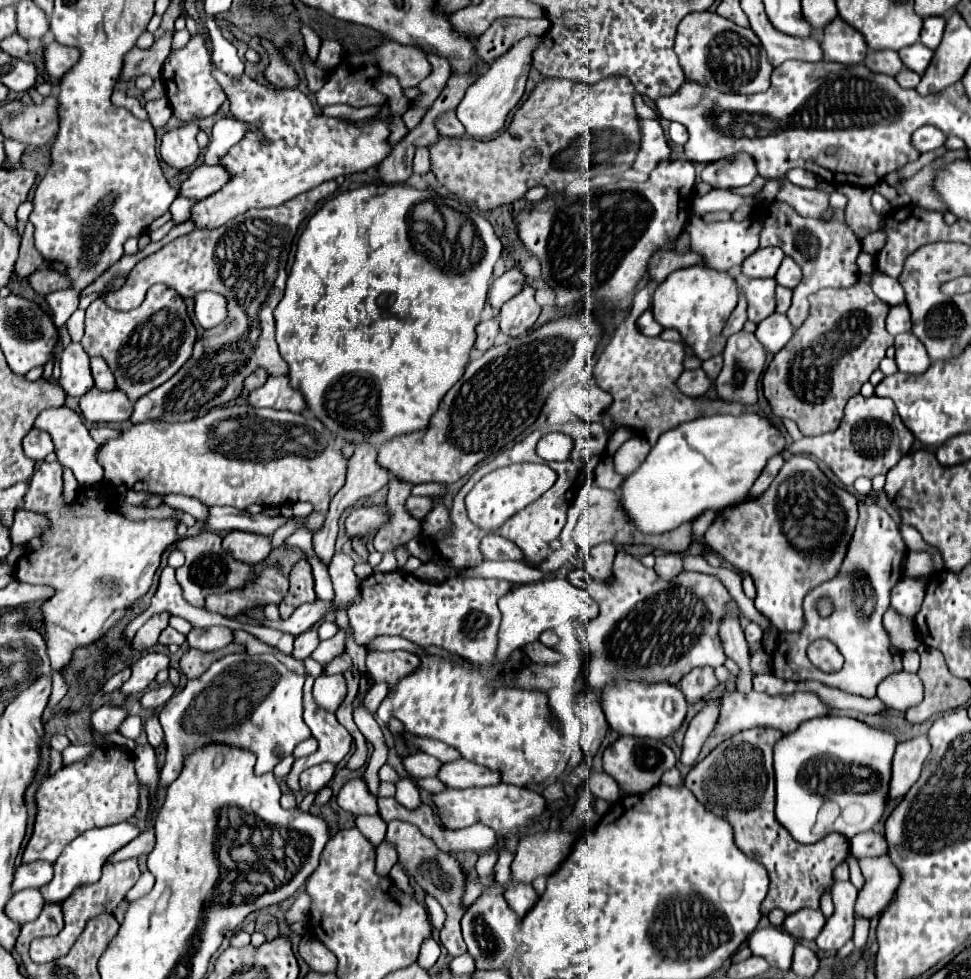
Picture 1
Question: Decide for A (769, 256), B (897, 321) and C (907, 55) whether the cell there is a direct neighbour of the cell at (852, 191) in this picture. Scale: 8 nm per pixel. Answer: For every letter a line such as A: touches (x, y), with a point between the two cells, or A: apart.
A: apart
B: apart
C: apart

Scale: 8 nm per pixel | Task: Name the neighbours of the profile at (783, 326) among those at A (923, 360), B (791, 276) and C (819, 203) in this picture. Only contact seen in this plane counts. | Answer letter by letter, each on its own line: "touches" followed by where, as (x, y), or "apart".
A: apart
B: apart
C: apart

